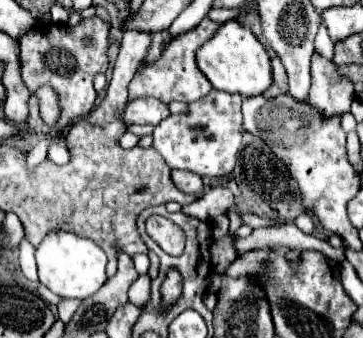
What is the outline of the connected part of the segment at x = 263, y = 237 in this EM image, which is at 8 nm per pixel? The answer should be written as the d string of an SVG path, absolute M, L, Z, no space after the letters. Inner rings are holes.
M294 224L279 227L260 227L253 230L250 236L237 238L234 246L238 254L243 254L251 250L263 250L274 246L278 249L297 248L301 250L317 250L332 260L342 262L344 260L344 250L332 248L326 240L320 240L312 234L304 234Z

